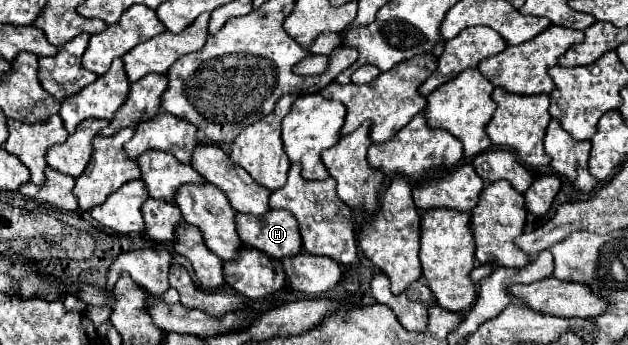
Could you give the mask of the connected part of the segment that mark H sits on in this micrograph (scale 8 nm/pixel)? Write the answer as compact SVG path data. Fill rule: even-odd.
M270 209L260 217L236 213L236 225L244 245L270 257L282 259L302 251L298 221L286 209Z

